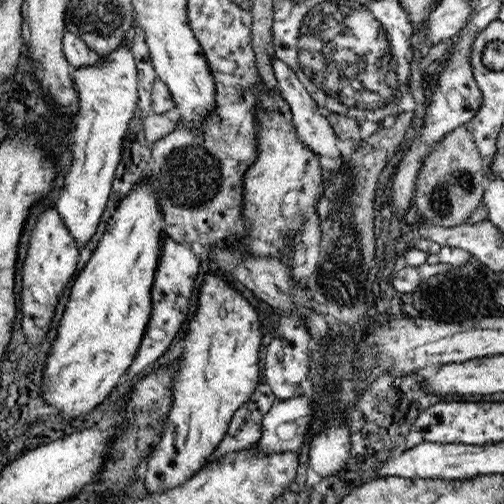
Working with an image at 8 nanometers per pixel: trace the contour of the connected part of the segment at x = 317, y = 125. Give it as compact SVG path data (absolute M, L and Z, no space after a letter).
M274 57L271 60L271 65L277 80L277 88L279 88L283 99L289 104L291 113L293 114L293 123L296 127L299 139L308 146L312 152L320 154L320 156L326 156L326 158L332 158L332 160L346 161L340 153L338 144L336 144L337 136L326 118L326 112L319 108L315 100L312 100L311 94L299 81L297 74L279 58Z

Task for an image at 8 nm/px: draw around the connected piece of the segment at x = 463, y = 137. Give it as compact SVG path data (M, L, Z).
M468 125L448 131L422 159L414 200L417 213L426 223L442 228L464 224L483 201L487 186L485 165Z

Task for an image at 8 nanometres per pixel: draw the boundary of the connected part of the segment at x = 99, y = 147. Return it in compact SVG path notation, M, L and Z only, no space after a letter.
M128 38L114 52L103 55L98 66L71 69L78 88L79 110L72 123L68 144L72 150L72 165L55 208L76 244L82 246L94 236L100 225L121 157L122 143L138 104L137 68L129 46Z

